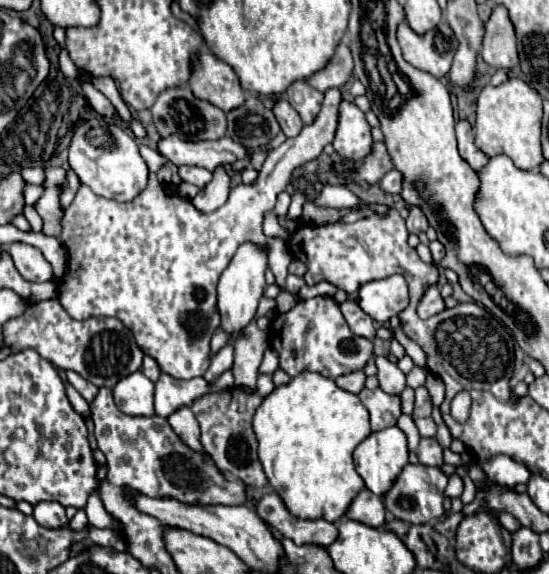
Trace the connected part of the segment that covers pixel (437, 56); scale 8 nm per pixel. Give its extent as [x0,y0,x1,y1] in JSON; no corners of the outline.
[396,22,454,78]

